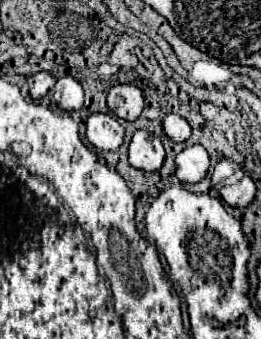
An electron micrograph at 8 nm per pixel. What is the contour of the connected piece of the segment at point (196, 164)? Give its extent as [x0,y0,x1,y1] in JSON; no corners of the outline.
[176,145,210,183]

